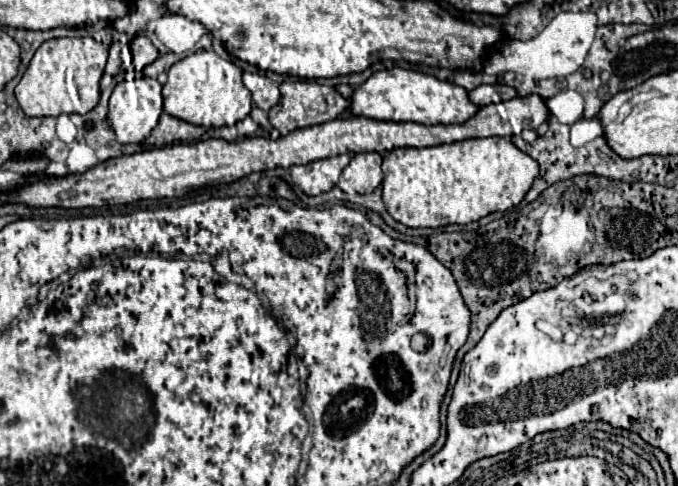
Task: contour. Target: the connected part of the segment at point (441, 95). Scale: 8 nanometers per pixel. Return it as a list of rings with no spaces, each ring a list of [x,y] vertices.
[[[400,66],[392,70],[380,70],[372,74],[364,84],[354,90],[352,96],[352,114],[368,116],[374,120],[392,120],[392,122],[418,122],[418,124],[462,124],[468,122],[480,108],[470,102],[468,90],[442,82],[436,76],[404,70]]]

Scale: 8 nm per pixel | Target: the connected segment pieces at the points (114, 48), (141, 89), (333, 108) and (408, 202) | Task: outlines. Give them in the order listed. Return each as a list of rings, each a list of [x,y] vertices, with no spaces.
[[[118,40],[112,42],[112,46],[109,48],[108,64],[106,64],[106,74],[116,76],[120,70],[120,66],[122,66],[122,48],[120,46],[122,44]]]
[[[142,76],[136,80],[122,80],[116,84],[110,96],[108,122],[116,132],[116,138],[120,144],[130,144],[130,142],[140,144],[142,140],[146,140],[146,136],[158,124],[160,114],[162,114],[162,86],[158,80]]]
[[[296,80],[296,82],[284,82],[280,84],[280,102],[276,108],[270,110],[270,124],[282,134],[290,134],[294,130],[300,130],[300,128],[308,128],[308,126],[316,126],[316,124],[324,124],[324,122],[330,122],[330,120],[336,120],[338,116],[344,114],[346,106],[348,106],[348,100],[342,98],[338,94],[336,88],[332,86],[324,86],[324,84],[318,84],[314,80]]]
[[[492,136],[492,138],[460,140],[430,148],[396,148],[384,158],[382,170],[384,170],[382,198],[386,210],[392,214],[394,220],[412,228],[416,226],[442,228],[448,224],[470,224],[492,212],[510,210],[518,206],[528,194],[534,178],[538,176],[538,162],[528,154],[520,152],[510,140]]]

